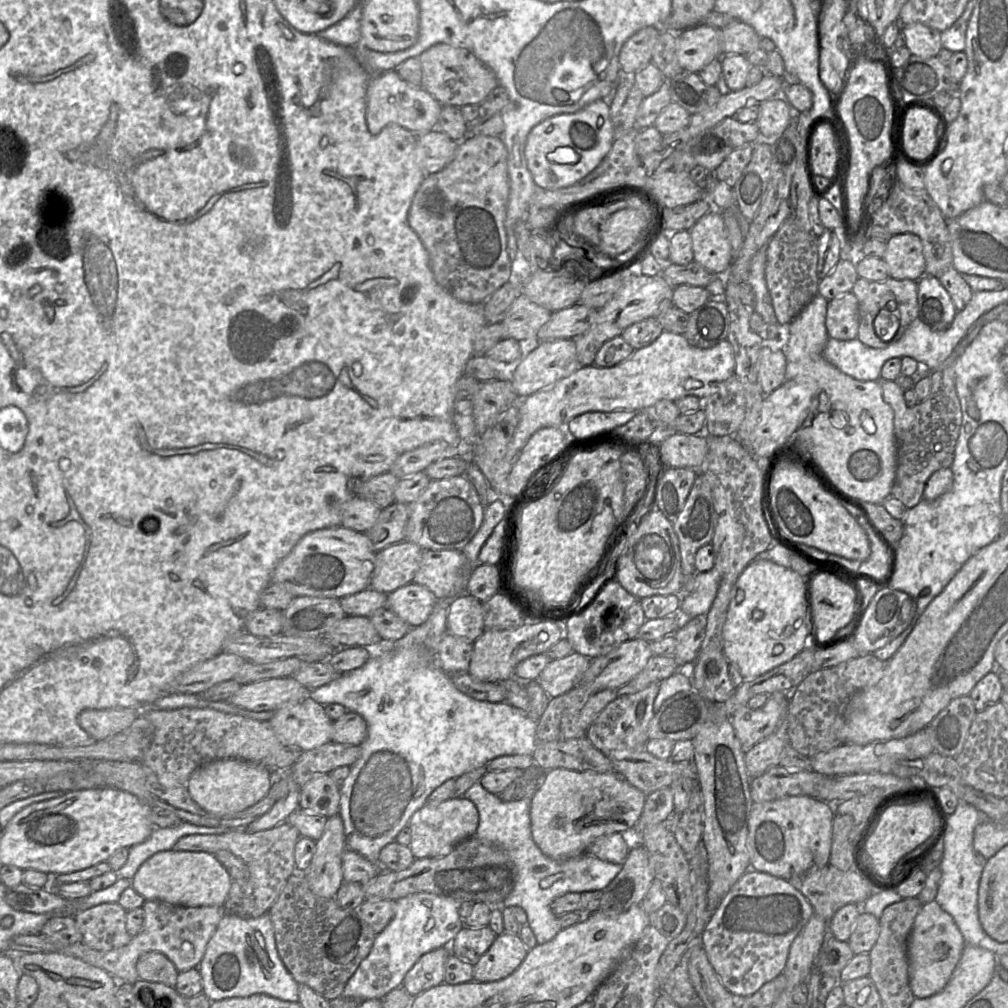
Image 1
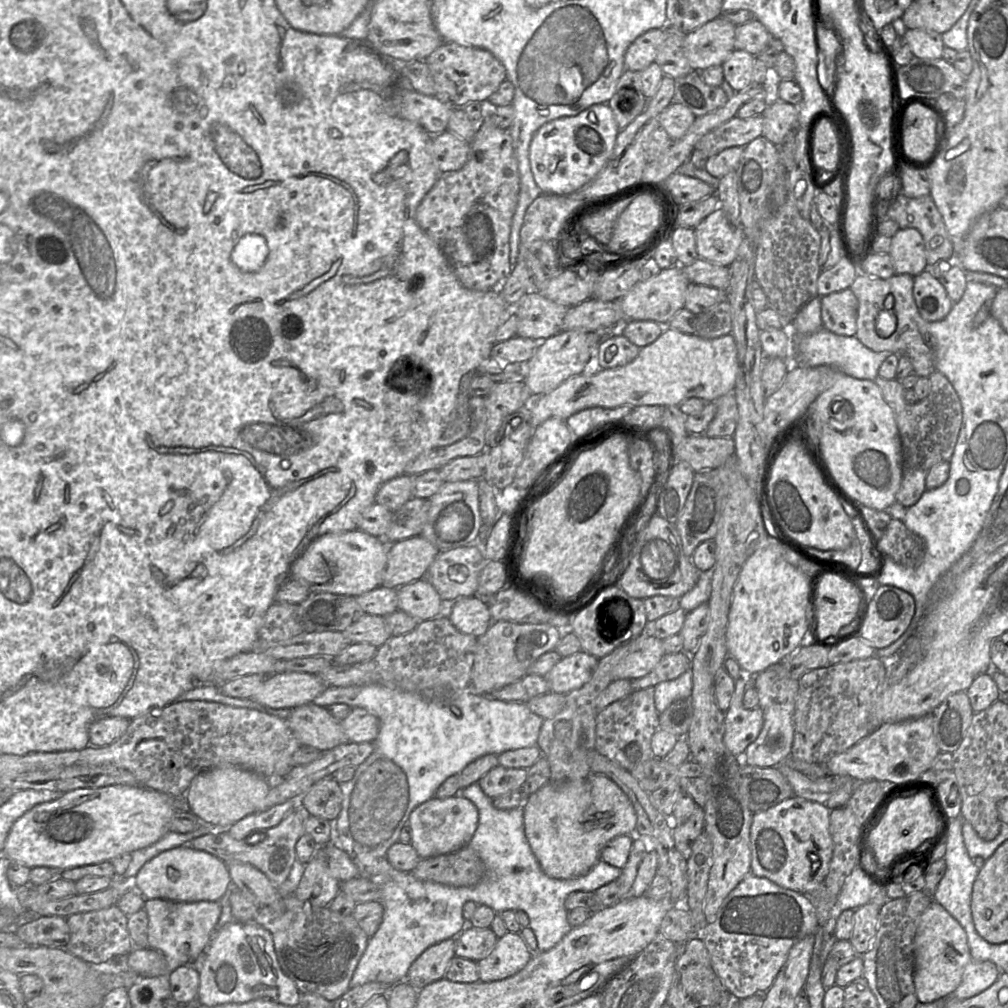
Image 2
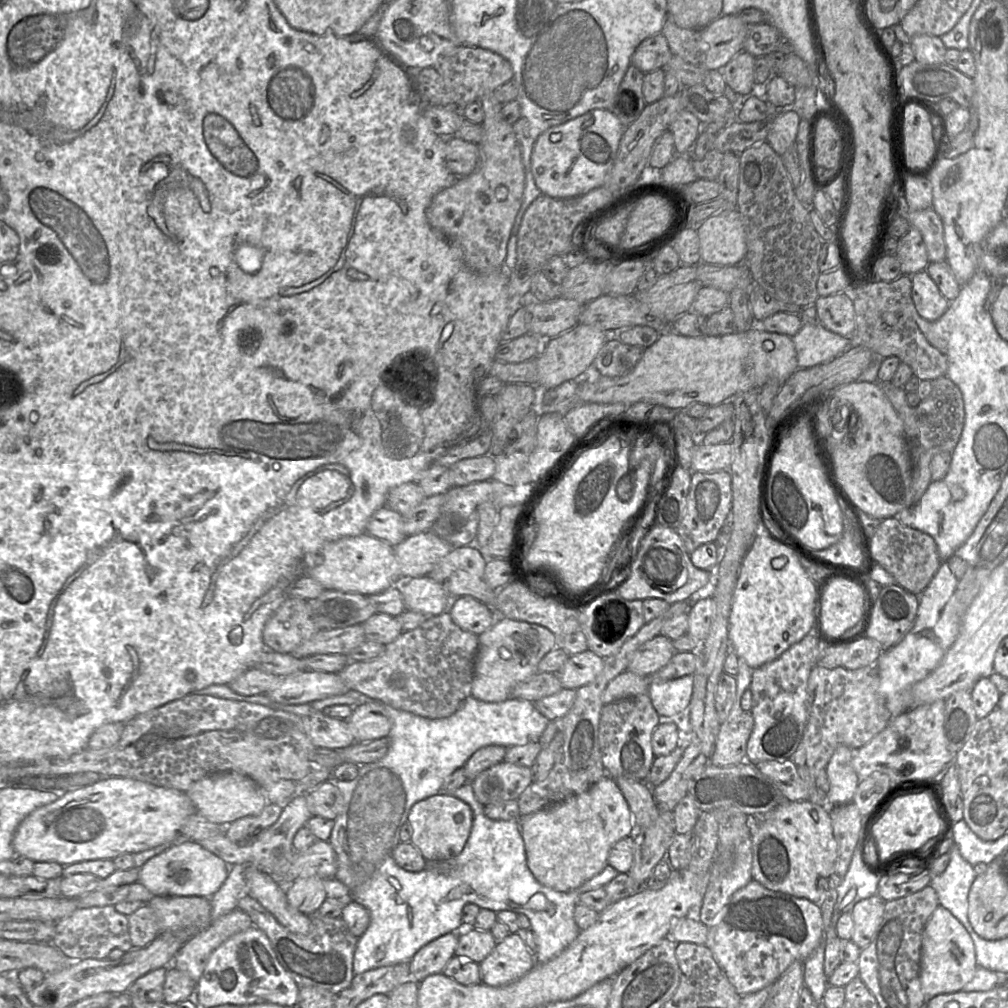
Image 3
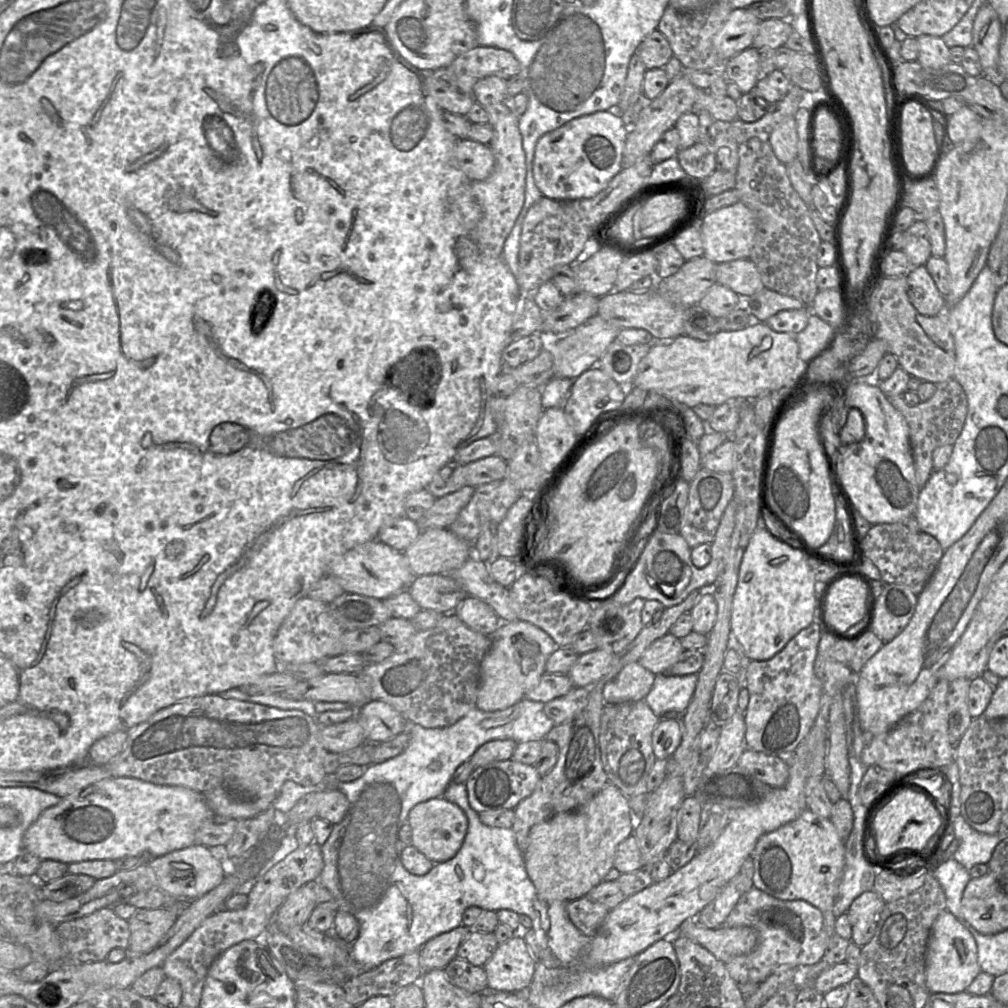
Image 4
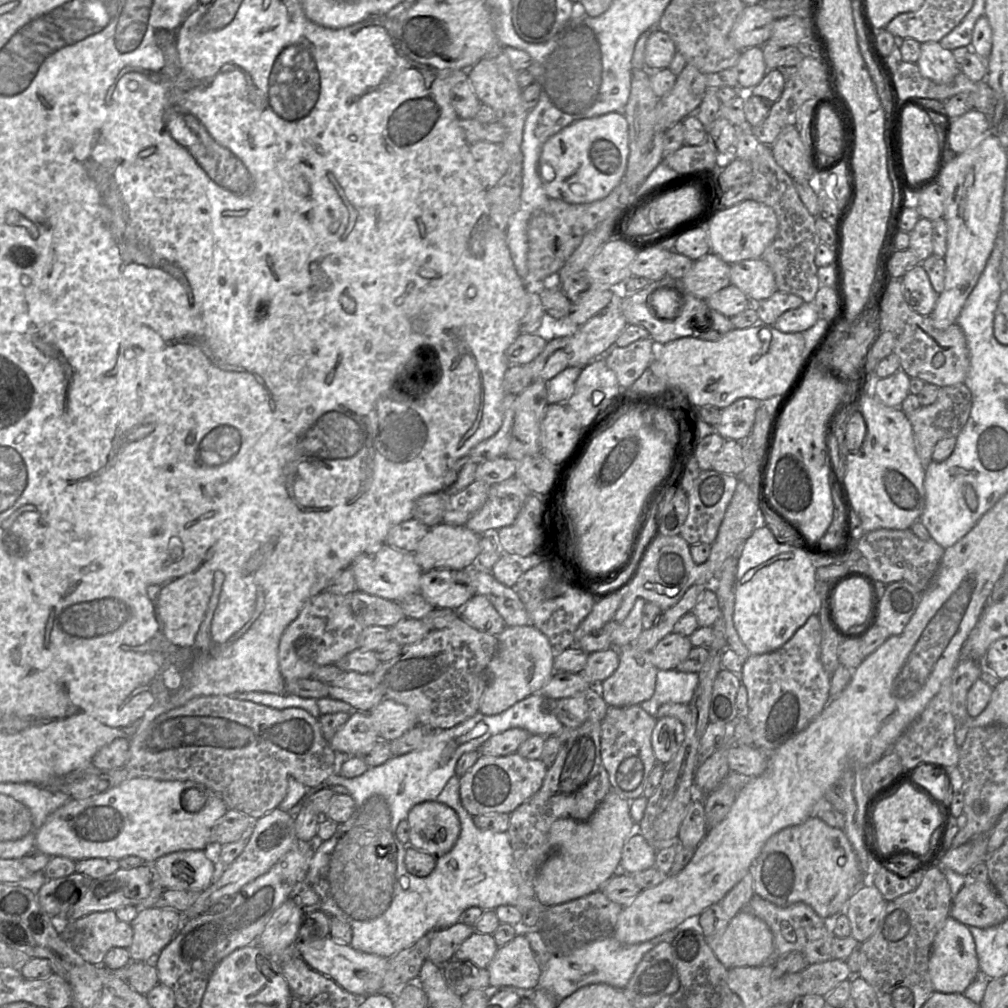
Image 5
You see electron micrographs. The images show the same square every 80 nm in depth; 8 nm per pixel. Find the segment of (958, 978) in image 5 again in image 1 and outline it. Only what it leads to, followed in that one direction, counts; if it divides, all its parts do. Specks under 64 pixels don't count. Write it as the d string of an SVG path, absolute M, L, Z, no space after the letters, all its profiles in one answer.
M934 900L923 904L908 937L909 982L915 998L928 998L944 989L966 943L953 918Z

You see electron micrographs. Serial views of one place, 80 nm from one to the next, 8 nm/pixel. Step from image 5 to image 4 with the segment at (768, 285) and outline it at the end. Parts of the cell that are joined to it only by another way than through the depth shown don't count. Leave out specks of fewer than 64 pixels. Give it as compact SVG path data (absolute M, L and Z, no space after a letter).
M750 259L717 263L716 283L724 285L743 298L749 298L765 286L756 265Z

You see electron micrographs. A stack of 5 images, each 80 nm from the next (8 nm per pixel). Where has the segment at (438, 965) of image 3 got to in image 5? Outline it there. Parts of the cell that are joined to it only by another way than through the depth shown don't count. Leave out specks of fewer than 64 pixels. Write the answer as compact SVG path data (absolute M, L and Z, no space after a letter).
M461 920L448 928L435 931L430 941L428 959L436 965L445 965L454 958L457 948L474 931L473 925Z

